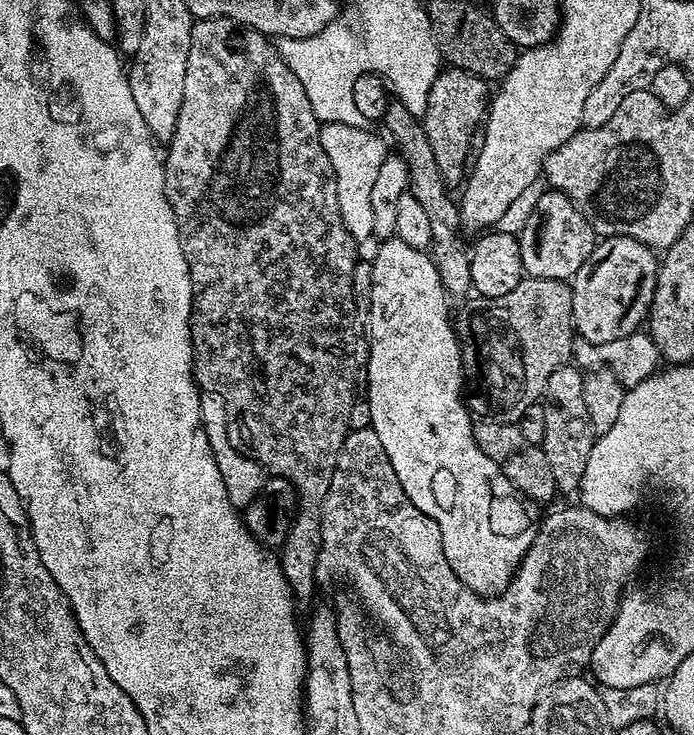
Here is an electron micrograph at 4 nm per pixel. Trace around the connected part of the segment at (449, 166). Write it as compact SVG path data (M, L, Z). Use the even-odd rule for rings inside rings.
M448 66L440 71L438 78L434 78L422 123L426 138L430 138L430 150L434 150L434 158L438 162L438 174L442 174L445 185L465 183L469 171L466 150L470 150L470 138L481 127L489 107L490 84L480 76Z

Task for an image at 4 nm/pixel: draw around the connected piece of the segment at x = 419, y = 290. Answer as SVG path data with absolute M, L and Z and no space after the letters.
M398 239L385 240L379 245L376 257L372 260L372 289L368 292L368 324L366 323L366 335L368 338L368 363L366 365L366 384L368 380L368 416L370 427L374 434L382 441L382 450L386 450L386 458L390 466L394 466L394 474L398 474L398 482L402 482L402 490L406 490L406 498L422 510L436 524L436 531L442 538L442 550L446 554L446 562L450 562L450 570L470 590L477 592L479 596L499 596L506 590L506 586L516 574L516 568L530 550L530 546L536 537L537 525L532 524L528 516L524 516L525 505L521 497L510 487L505 478L501 465L497 461L486 458L486 454L478 446L478 442L472 436L473 417L468 411L467 403L462 399L462 376L460 380L460 360L462 364L462 344L458 339L457 329L448 321L448 303L450 297L445 292L436 264L432 261L427 251L406 246L406 242Z

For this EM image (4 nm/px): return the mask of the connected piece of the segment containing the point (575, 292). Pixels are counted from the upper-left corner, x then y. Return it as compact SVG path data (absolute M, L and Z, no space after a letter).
M625 236L601 239L570 281L575 335L591 344L605 344L641 331L652 306L657 271L657 253L642 242Z

